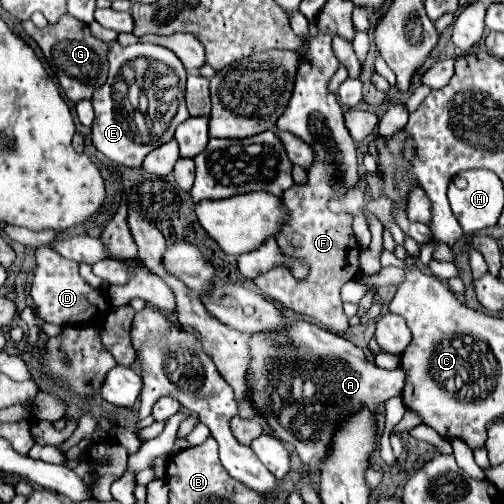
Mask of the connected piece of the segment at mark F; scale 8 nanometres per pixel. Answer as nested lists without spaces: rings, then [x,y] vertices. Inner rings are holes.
[[[328,32],[308,36],[308,46],[304,48],[304,56],[298,64],[296,84],[288,108],[276,122],[280,130],[296,134],[316,150],[316,164],[308,168],[308,184],[292,186],[282,194],[282,204],[288,210],[288,220],[276,234],[278,248],[284,252],[284,256],[306,260],[310,264],[310,272],[304,280],[296,280],[292,272],[278,266],[256,276],[252,282],[268,300],[276,300],[296,314],[316,318],[316,322],[328,330],[344,332],[348,328],[348,318],[342,310],[340,288],[348,280],[358,276],[360,248],[352,232],[352,216],[334,214],[328,210],[326,204],[332,196],[342,196],[344,188],[352,188],[352,184],[356,184],[358,148],[344,124],[344,112],[336,94],[328,90],[328,84],[338,68],[340,60],[332,50],[332,36]]]

